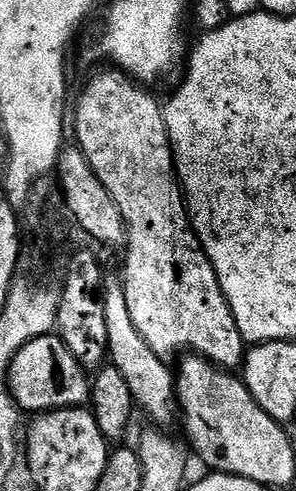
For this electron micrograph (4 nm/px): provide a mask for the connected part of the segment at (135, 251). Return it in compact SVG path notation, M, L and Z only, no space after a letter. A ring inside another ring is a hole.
M122 71L106 72L110 73L102 73L99 77L92 78L90 86L83 91L82 99L78 103L78 122L75 123L74 129L78 132L77 148L81 149L82 154L92 163L92 171L96 171L100 183L104 183L104 187L108 187L108 195L112 195L116 207L120 207L120 215L124 215L124 223L126 224L126 243L124 246L124 254L126 253L126 275L124 274L124 284L132 323L135 324L144 342L148 343L149 347L152 347L152 351L155 352L155 355L164 362L173 362L172 359L177 353L180 353L179 355L197 354L199 357L205 357L224 370L237 370L243 364L243 360L248 352L248 345L247 342L242 340L240 327L236 327L236 319L232 315L232 307L220 287L220 279L216 275L208 255L202 250L200 239L194 234L194 226L190 224L190 215L186 212L184 194L176 172L176 158L170 144L170 132L166 129L166 114L163 106L160 104L160 101L158 105L157 99L149 93L151 91L149 88L143 87L126 73Z

